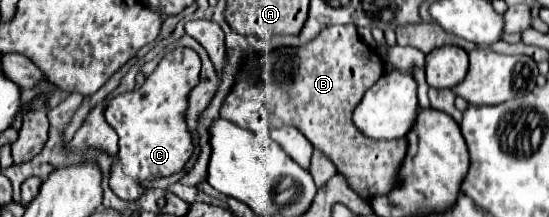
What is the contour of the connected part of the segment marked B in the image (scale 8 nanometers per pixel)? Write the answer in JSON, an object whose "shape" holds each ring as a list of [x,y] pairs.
{"shape":[[[353,24],[331,26],[305,48],[279,48],[267,56],[249,56],[221,108],[221,116],[253,134],[295,126],[337,166],[349,188],[367,200],[375,194],[387,194],[395,186],[399,166],[407,154],[405,138],[371,140],[351,120],[355,106],[381,74],[381,56],[375,48],[361,42]]]}

